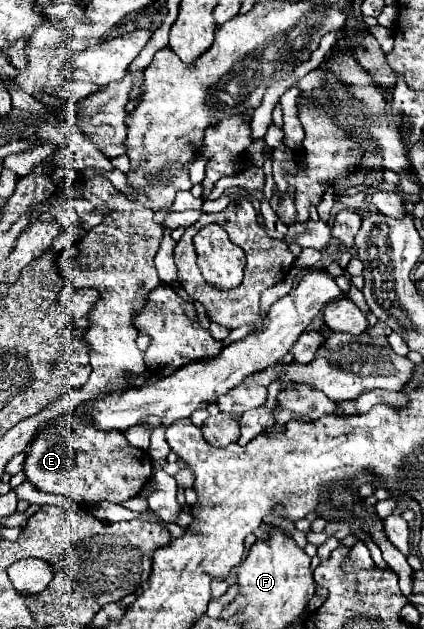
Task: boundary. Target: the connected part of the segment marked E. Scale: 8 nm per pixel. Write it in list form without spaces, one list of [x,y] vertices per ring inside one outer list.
[[[62,416],[46,426],[30,444],[24,474],[38,490],[62,494],[76,502],[124,502],[138,496],[152,478],[150,454],[130,446],[122,432],[98,432],[84,418],[72,430],[68,428],[70,424]]]

